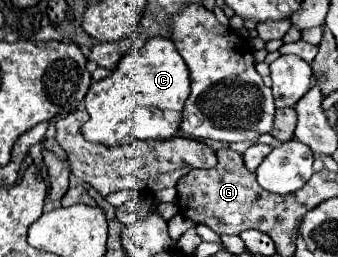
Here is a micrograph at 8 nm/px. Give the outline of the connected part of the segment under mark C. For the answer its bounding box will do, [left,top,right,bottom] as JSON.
[81,38,189,146]

